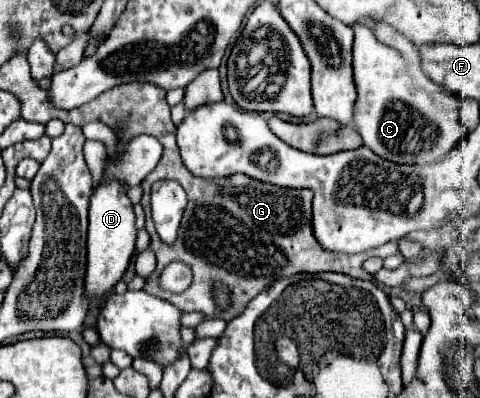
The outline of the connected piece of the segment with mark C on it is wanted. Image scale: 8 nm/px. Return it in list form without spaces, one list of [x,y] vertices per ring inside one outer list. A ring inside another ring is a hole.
[[[362,24],[354,26],[352,70],[358,94],[354,102],[354,124],[364,144],[378,156],[400,164],[436,162],[456,146],[460,136],[464,136],[462,122],[432,102],[436,94],[451,93],[425,76],[421,62],[408,64],[400,60],[396,50],[380,44],[374,32]]]

